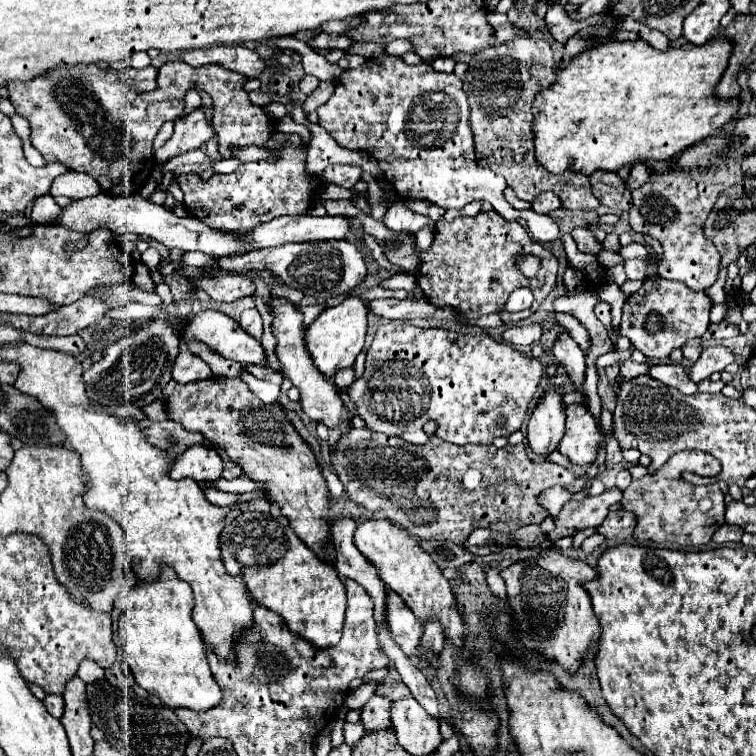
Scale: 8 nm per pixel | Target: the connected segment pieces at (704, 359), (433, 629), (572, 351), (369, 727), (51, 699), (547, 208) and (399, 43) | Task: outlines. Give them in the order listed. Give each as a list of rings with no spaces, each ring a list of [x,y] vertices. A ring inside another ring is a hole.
[[[708,346],[702,350],[702,356],[694,366],[688,368],[688,378],[698,384],[700,380],[710,378],[714,372],[722,372],[728,364],[734,362],[734,354],[724,346]]]
[[[426,622],[424,624],[424,636],[420,642],[420,650],[432,650],[434,654],[440,654],[444,648],[444,632],[438,622]]]
[[[562,334],[560,340],[554,342],[552,346],[552,354],[556,360],[560,360],[560,364],[566,368],[570,382],[574,384],[576,392],[584,392],[582,382],[584,382],[584,352],[580,350],[580,346],[572,340],[570,334]]]
[[[374,694],[368,700],[368,704],[364,706],[364,710],[360,714],[360,720],[362,720],[366,732],[386,730],[390,726],[390,720],[388,720],[390,712],[388,712],[388,708],[390,708],[390,700],[384,698],[384,696],[376,696]]]
[[[46,696],[44,698],[44,706],[54,718],[62,718],[62,714],[64,714],[64,700],[62,700],[62,696]]]
[[[544,192],[544,196],[538,196],[534,202],[532,202],[532,210],[538,212],[538,214],[552,214],[554,210],[562,208],[562,202],[556,194],[552,192]]]
[[[392,40],[390,44],[386,44],[384,46],[384,54],[392,54],[392,56],[402,56],[404,52],[408,52],[410,50],[410,44],[408,44],[408,40]]]

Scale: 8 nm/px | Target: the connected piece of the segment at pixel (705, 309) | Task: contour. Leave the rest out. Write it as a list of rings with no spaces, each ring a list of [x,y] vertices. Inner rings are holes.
[[[650,276],[646,278],[644,286],[628,296],[624,310],[622,310],[622,324],[620,324],[620,334],[630,338],[632,346],[640,350],[648,360],[664,360],[670,356],[672,350],[682,348],[690,338],[700,338],[708,326],[708,314],[712,308],[712,300],[704,292],[690,290],[686,284],[680,282],[668,282],[660,276]],[[650,312],[660,314],[662,328],[658,332],[646,330],[646,318]]]

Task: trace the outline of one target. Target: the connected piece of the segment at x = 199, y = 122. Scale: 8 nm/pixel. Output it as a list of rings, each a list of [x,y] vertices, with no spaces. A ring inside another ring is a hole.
[[[196,108],[190,116],[184,116],[180,120],[176,120],[176,128],[172,138],[154,152],[158,166],[162,166],[164,162],[176,158],[182,152],[188,152],[192,148],[200,148],[202,144],[206,144],[208,140],[212,140],[216,136],[214,128],[206,128],[206,116],[204,116],[204,108]]]

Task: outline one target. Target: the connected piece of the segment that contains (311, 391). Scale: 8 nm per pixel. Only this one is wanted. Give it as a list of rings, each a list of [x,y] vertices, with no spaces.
[[[272,298],[270,300],[270,306],[272,306],[272,312],[276,314],[276,320],[274,320],[274,336],[278,340],[278,346],[276,346],[276,354],[284,366],[284,374],[292,380],[294,386],[298,386],[300,394],[302,394],[302,408],[304,412],[316,420],[316,422],[322,422],[326,424],[328,428],[334,428],[334,426],[340,426],[342,434],[352,428],[350,424],[350,418],[346,416],[346,410],[342,406],[342,400],[338,396],[338,388],[334,386],[332,380],[324,380],[324,376],[320,376],[320,372],[316,372],[316,366],[312,364],[312,358],[308,358],[308,350],[304,348],[304,328],[302,328],[302,316],[298,312],[298,308],[288,302],[288,300],[276,300]]]

